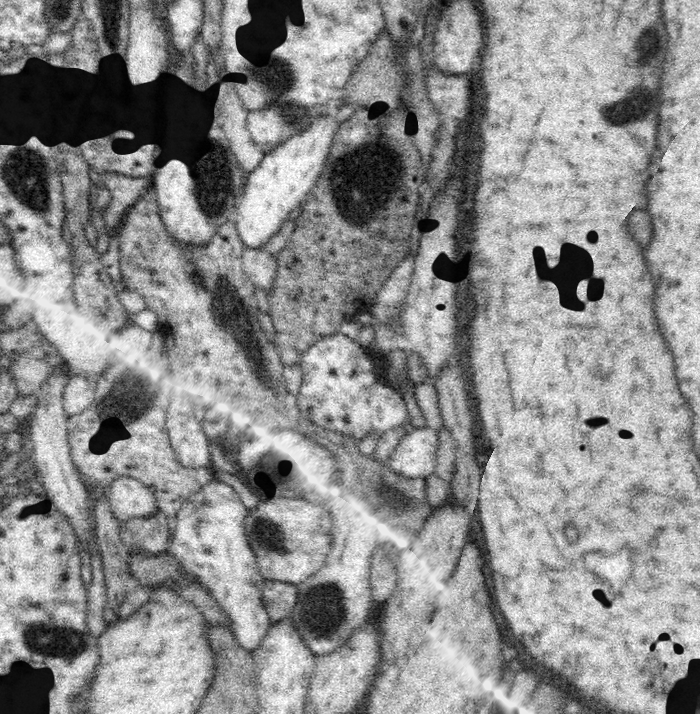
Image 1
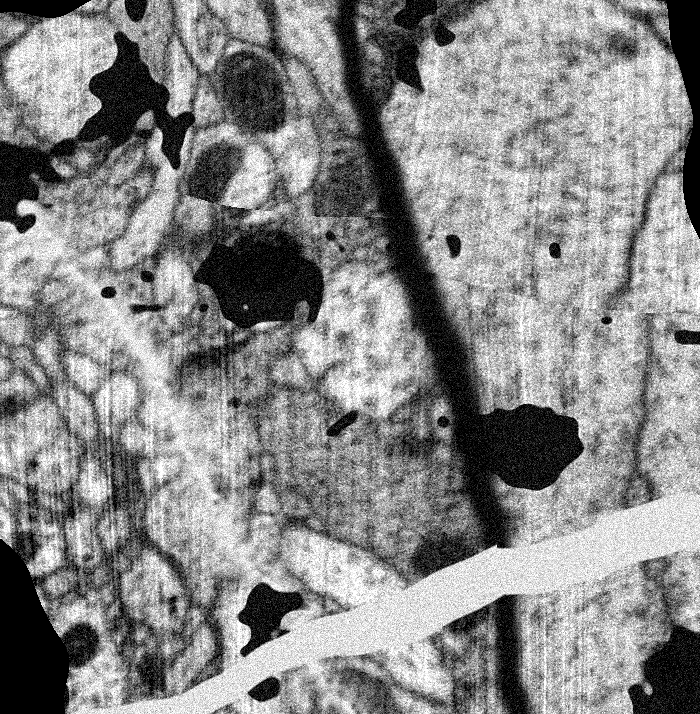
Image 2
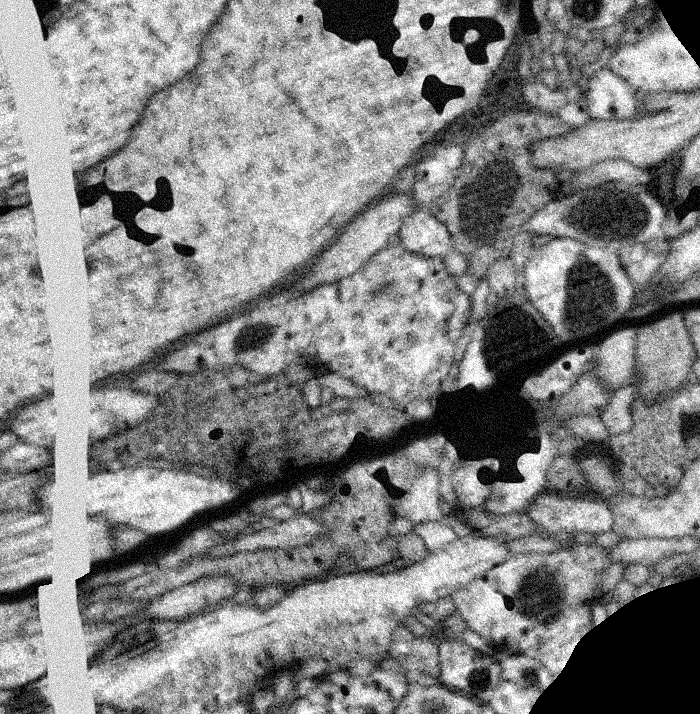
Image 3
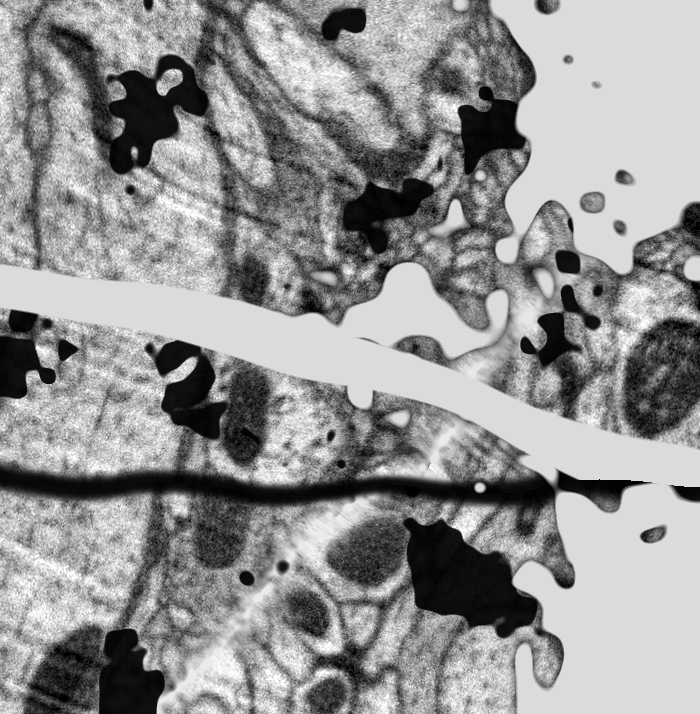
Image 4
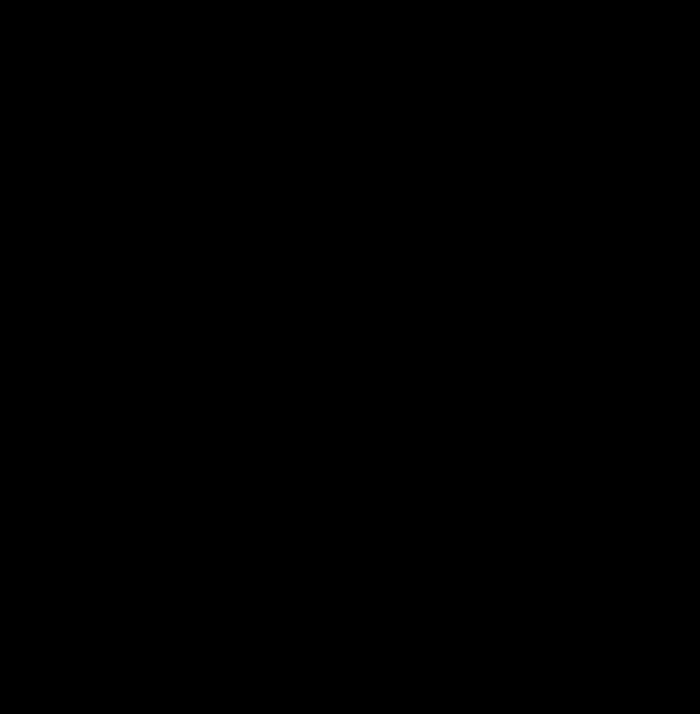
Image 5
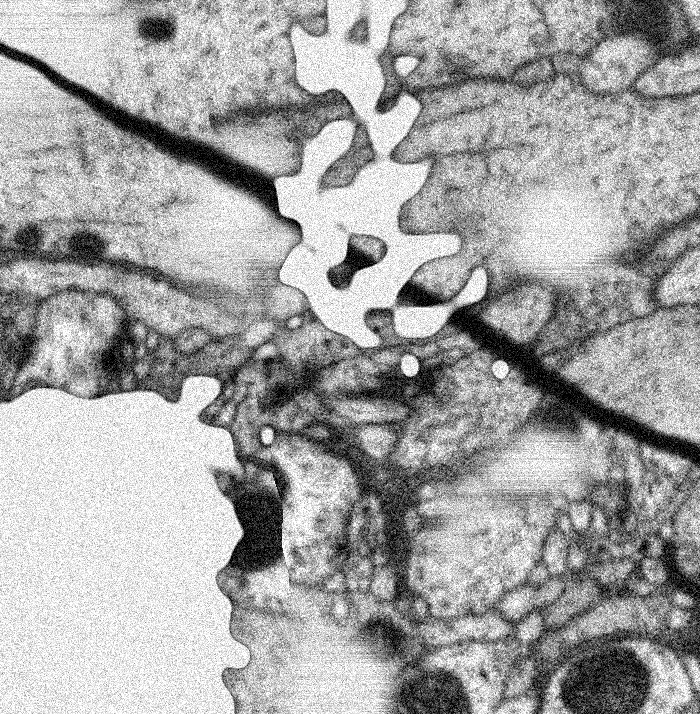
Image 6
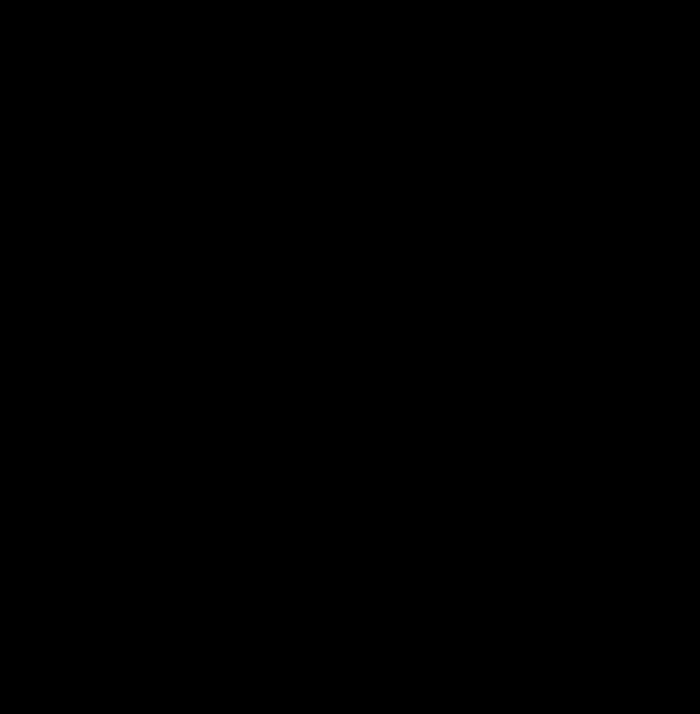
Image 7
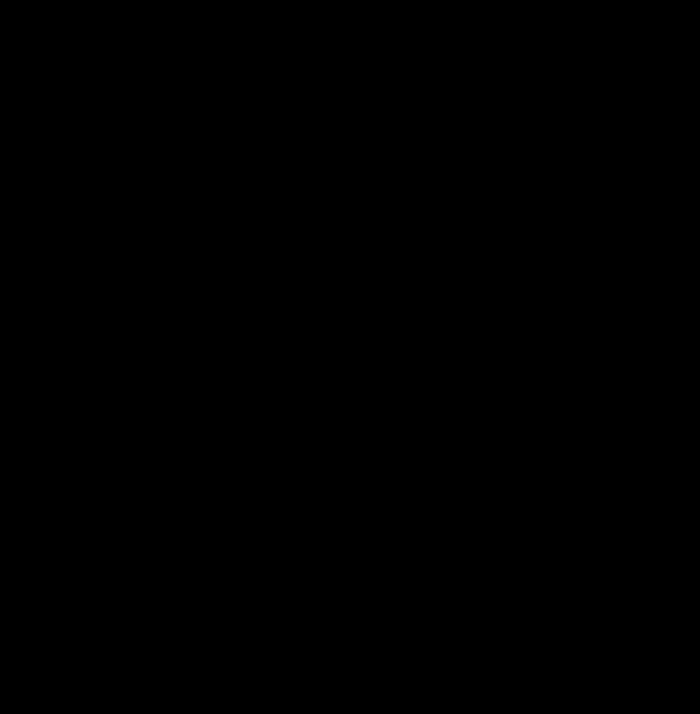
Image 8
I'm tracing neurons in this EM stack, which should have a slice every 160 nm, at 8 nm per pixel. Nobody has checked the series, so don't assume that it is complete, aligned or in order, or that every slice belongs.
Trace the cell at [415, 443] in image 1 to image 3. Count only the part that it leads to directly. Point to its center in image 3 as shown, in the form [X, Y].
[423, 233]

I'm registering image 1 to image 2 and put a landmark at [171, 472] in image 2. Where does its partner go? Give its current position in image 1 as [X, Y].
[148, 317]

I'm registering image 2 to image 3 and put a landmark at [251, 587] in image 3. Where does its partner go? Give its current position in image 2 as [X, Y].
[222, 630]

